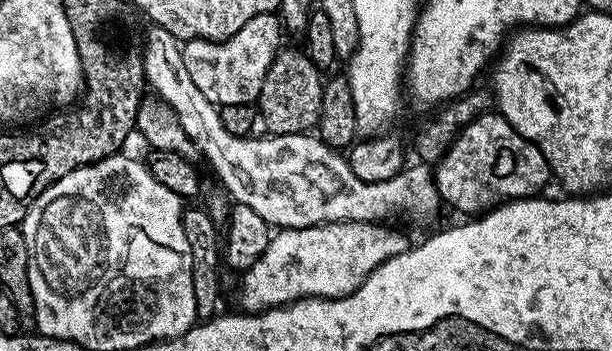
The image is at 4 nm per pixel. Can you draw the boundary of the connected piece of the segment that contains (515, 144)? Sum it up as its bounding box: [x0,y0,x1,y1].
[434,113,553,217]

